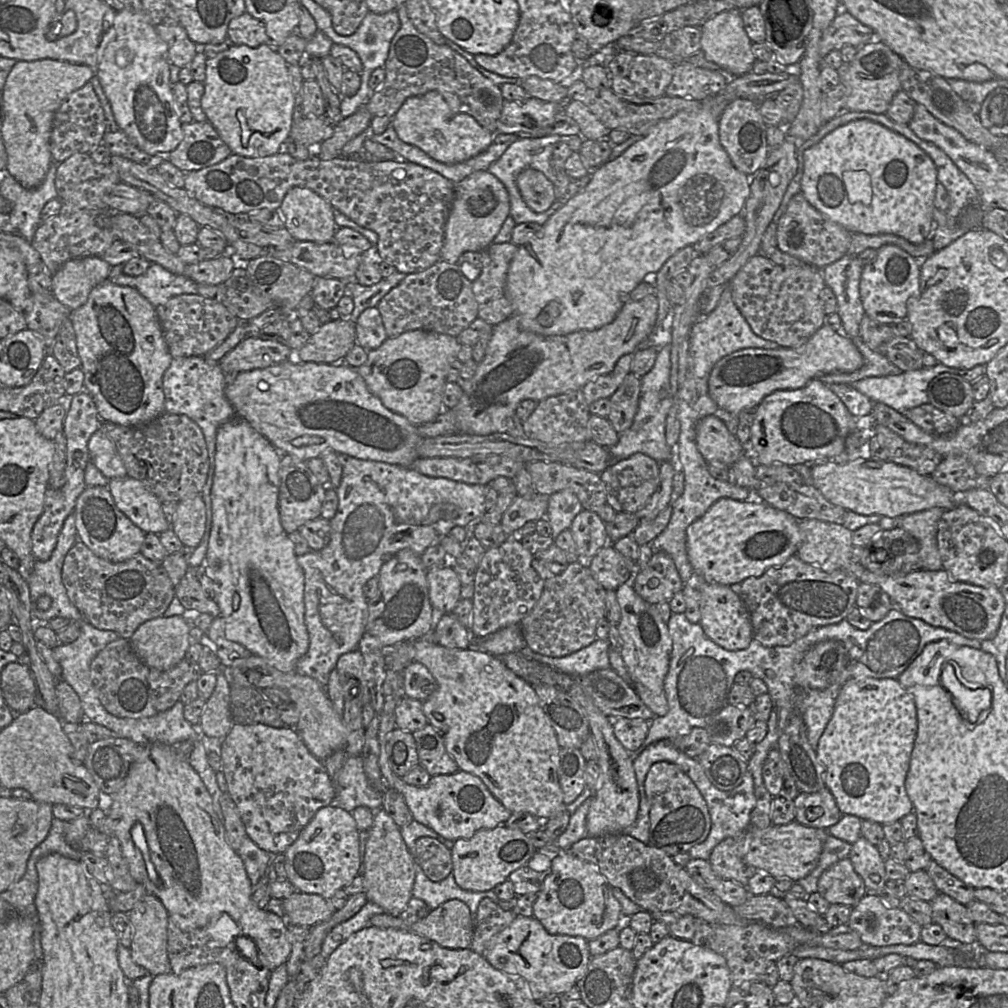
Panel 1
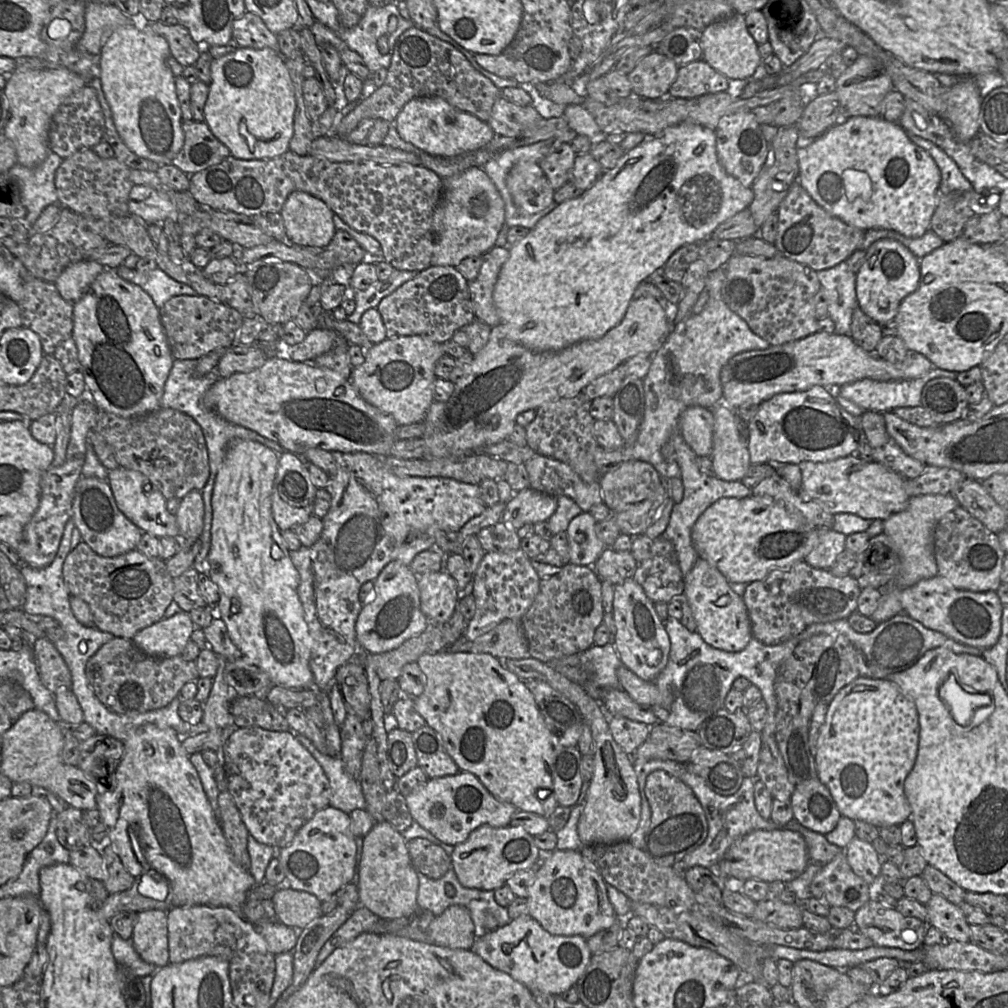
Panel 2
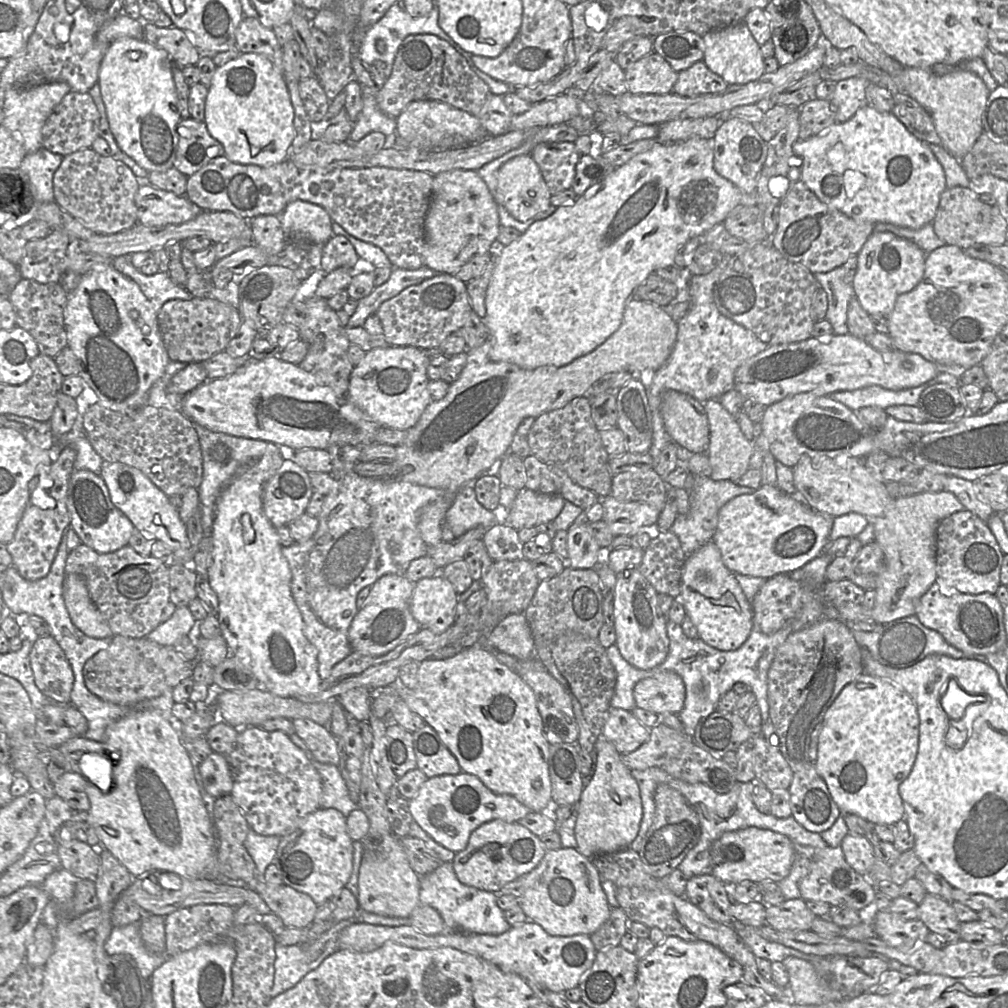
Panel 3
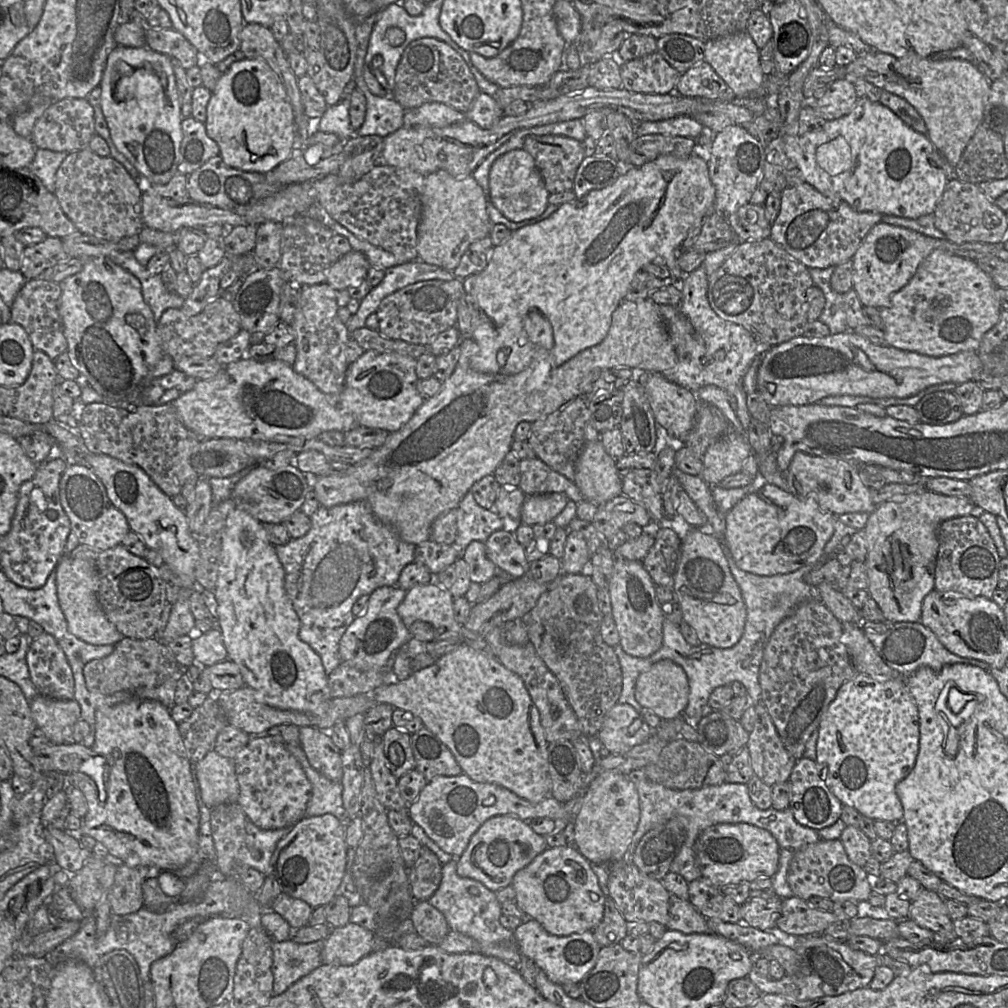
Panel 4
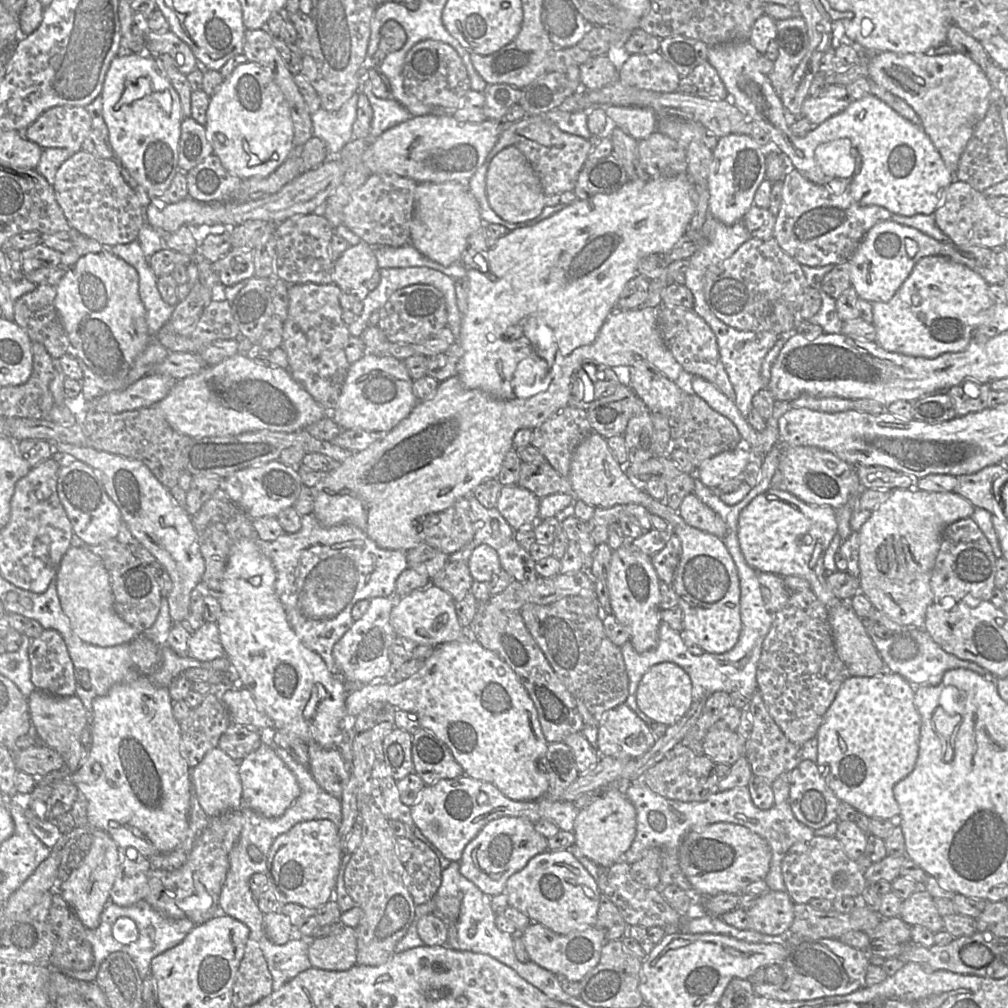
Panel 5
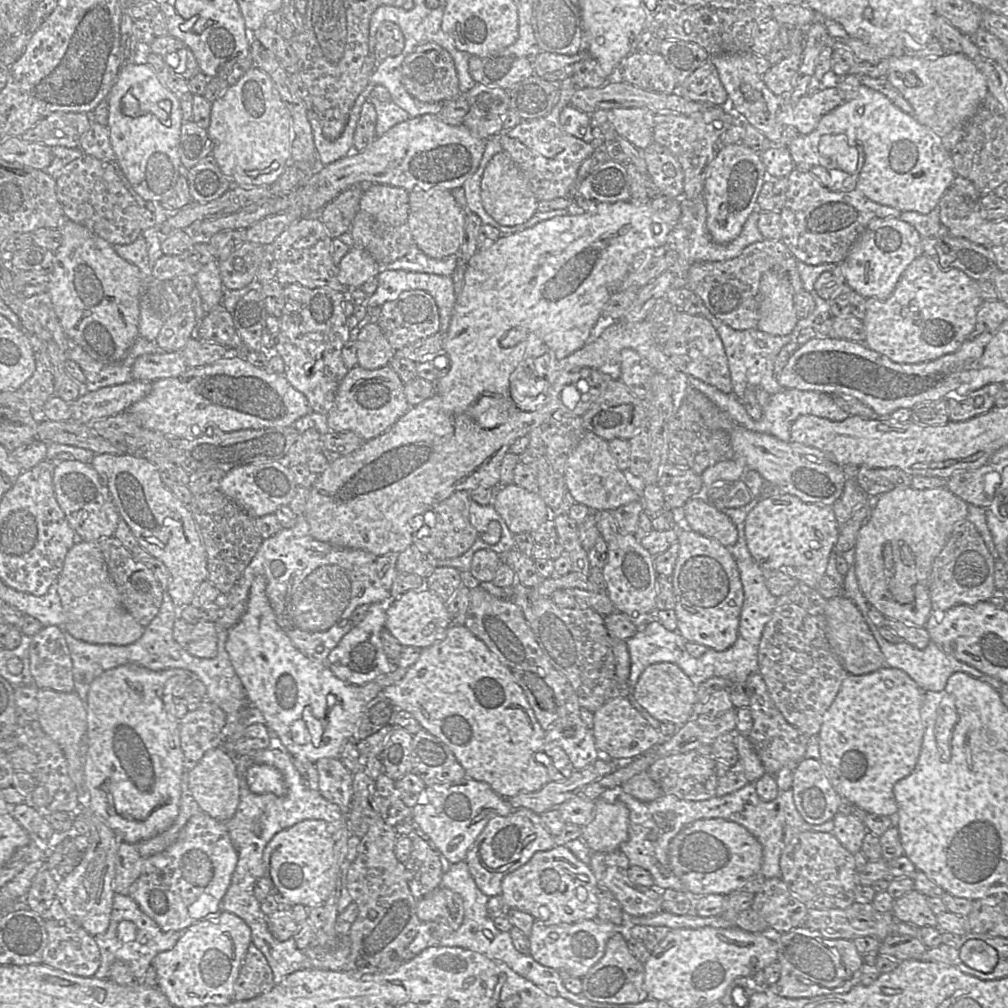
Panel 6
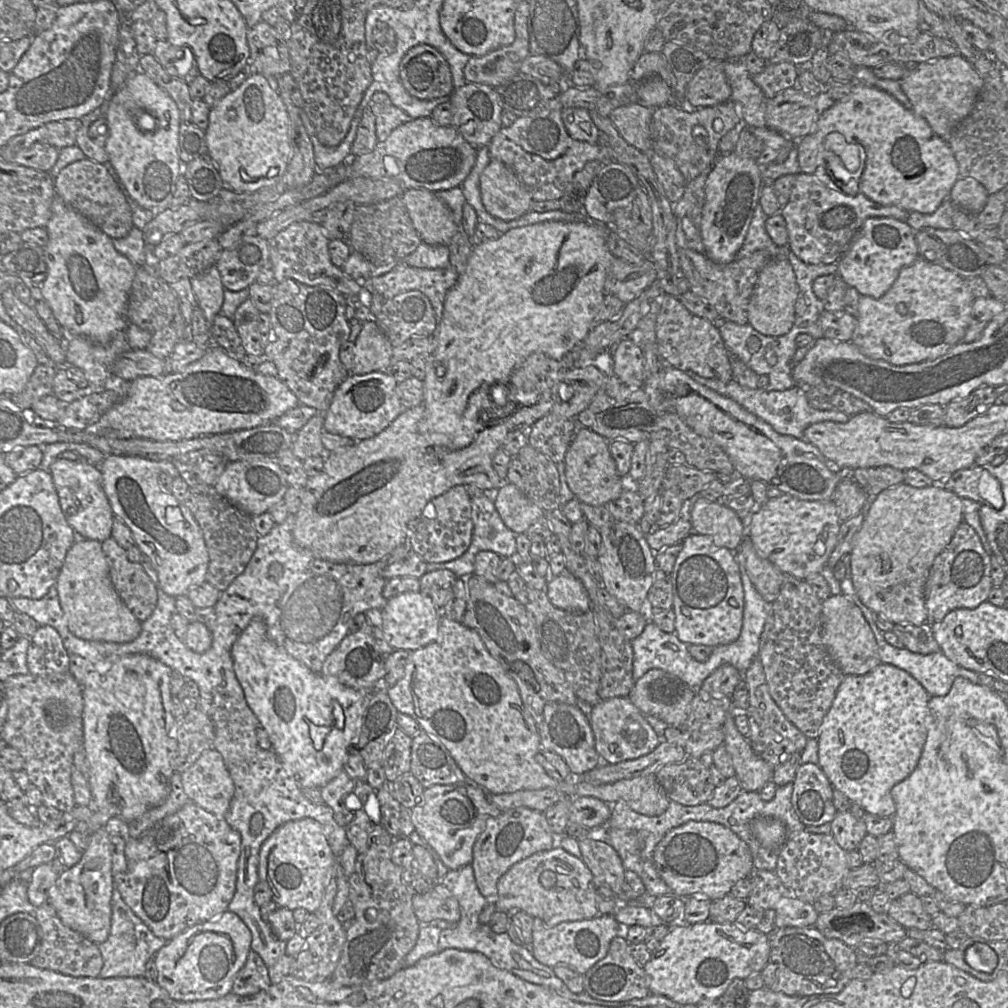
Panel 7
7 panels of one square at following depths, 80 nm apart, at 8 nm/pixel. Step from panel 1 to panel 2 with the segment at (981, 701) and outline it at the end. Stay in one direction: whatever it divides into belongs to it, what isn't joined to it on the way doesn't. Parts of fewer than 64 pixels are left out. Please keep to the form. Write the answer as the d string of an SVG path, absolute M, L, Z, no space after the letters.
M950 674L943 681L939 695L957 723L964 726L969 724L975 709L991 703L989 694L969 690L958 681L954 674Z

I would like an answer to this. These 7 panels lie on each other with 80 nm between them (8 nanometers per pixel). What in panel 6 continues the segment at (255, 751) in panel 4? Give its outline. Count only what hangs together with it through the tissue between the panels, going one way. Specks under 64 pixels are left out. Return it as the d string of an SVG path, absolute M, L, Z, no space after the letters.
M255 764L246 771L246 781L251 792L255 794L272 793L283 796L287 792L282 773L267 764Z

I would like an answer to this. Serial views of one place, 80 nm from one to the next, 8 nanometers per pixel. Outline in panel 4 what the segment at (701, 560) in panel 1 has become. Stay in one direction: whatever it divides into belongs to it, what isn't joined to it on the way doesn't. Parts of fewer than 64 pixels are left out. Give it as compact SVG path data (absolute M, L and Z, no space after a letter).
M767 483L745 495L726 513L724 540L739 569L760 576L789 574L804 566L816 565L825 558L824 548L834 533L836 519L830 512L821 510L815 502L803 502L790 492Z

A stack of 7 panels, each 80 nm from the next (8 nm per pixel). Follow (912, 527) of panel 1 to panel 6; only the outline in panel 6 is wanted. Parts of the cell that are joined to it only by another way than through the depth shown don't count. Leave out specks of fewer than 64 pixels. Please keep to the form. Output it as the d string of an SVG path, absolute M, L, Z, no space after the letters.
M900 487L874 499L869 517L858 531L855 544L855 574L860 590L871 607L886 618L925 627L933 613L929 577L935 559L946 545L954 527L967 520L968 504L946 487L918 490Z

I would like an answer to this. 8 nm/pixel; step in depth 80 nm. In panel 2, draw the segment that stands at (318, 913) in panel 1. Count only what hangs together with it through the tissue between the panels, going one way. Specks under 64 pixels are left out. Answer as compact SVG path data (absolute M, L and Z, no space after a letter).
M278 887L271 900L277 920L293 929L303 930L323 915L322 902L315 895L306 891Z

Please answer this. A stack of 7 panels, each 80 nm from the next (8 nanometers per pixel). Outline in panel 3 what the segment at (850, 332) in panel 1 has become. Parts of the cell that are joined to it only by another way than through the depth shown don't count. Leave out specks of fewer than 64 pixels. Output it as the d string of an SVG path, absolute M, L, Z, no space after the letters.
M842 266L828 272L814 273L818 287L822 287L827 295L828 309L825 319L828 320L836 335L849 334L847 326L847 309L851 299L855 296L852 284L843 280Z

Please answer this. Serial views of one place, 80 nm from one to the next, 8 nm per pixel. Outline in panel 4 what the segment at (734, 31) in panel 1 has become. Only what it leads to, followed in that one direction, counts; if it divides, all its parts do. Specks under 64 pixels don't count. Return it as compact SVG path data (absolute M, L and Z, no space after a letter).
M747 30L706 41L704 58L733 92L734 104L743 105L755 116L764 114L768 108L766 97L750 96L762 86L765 74L760 64L760 49Z

